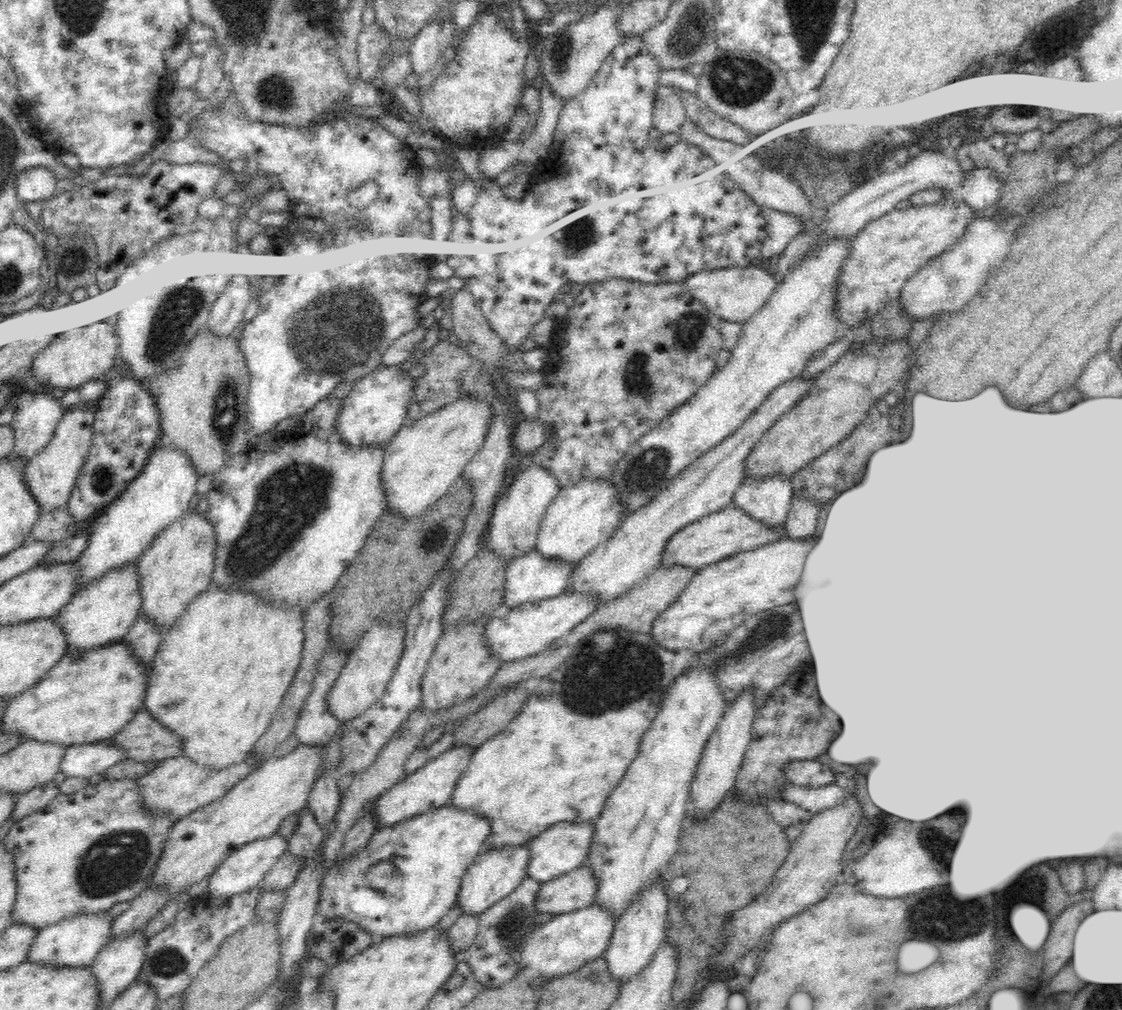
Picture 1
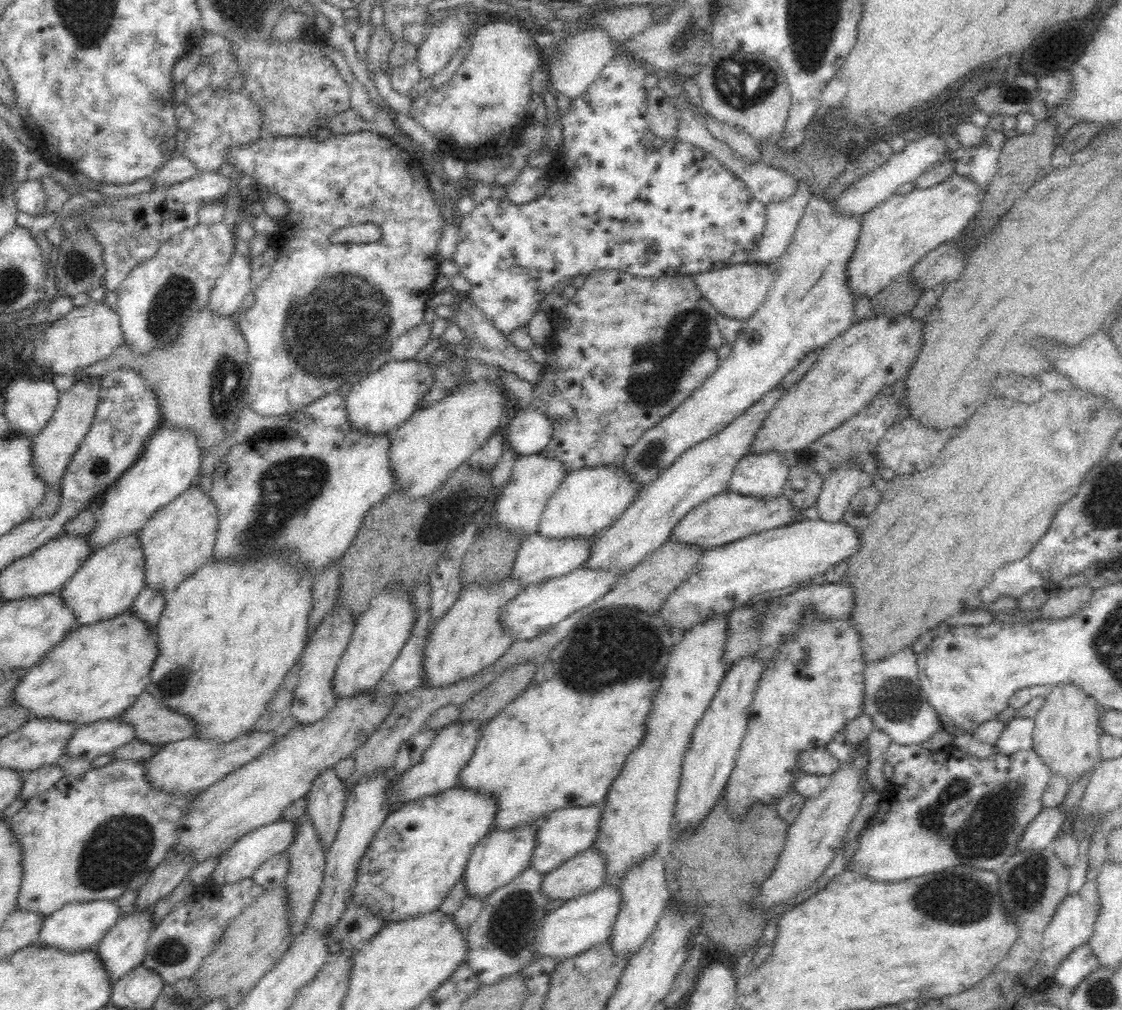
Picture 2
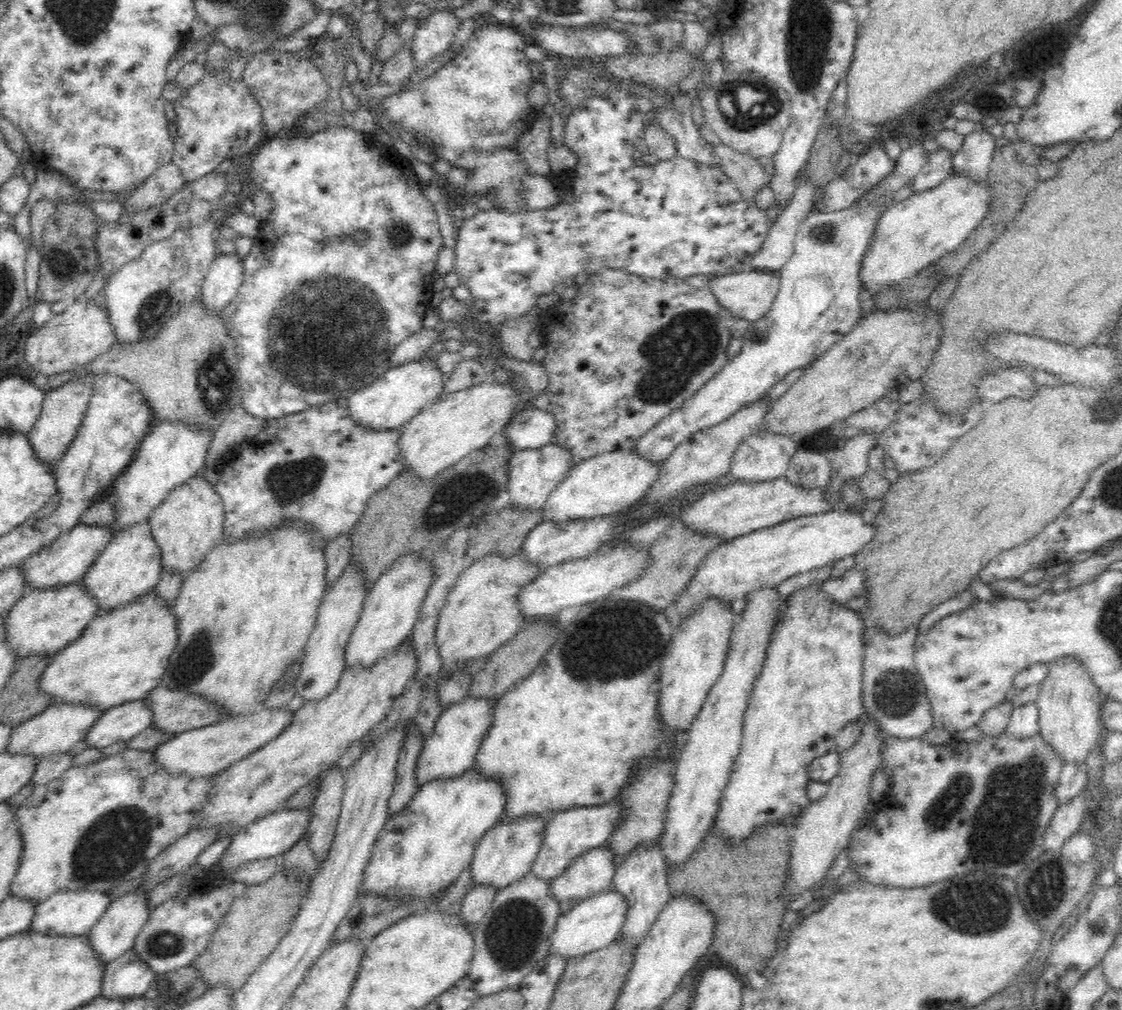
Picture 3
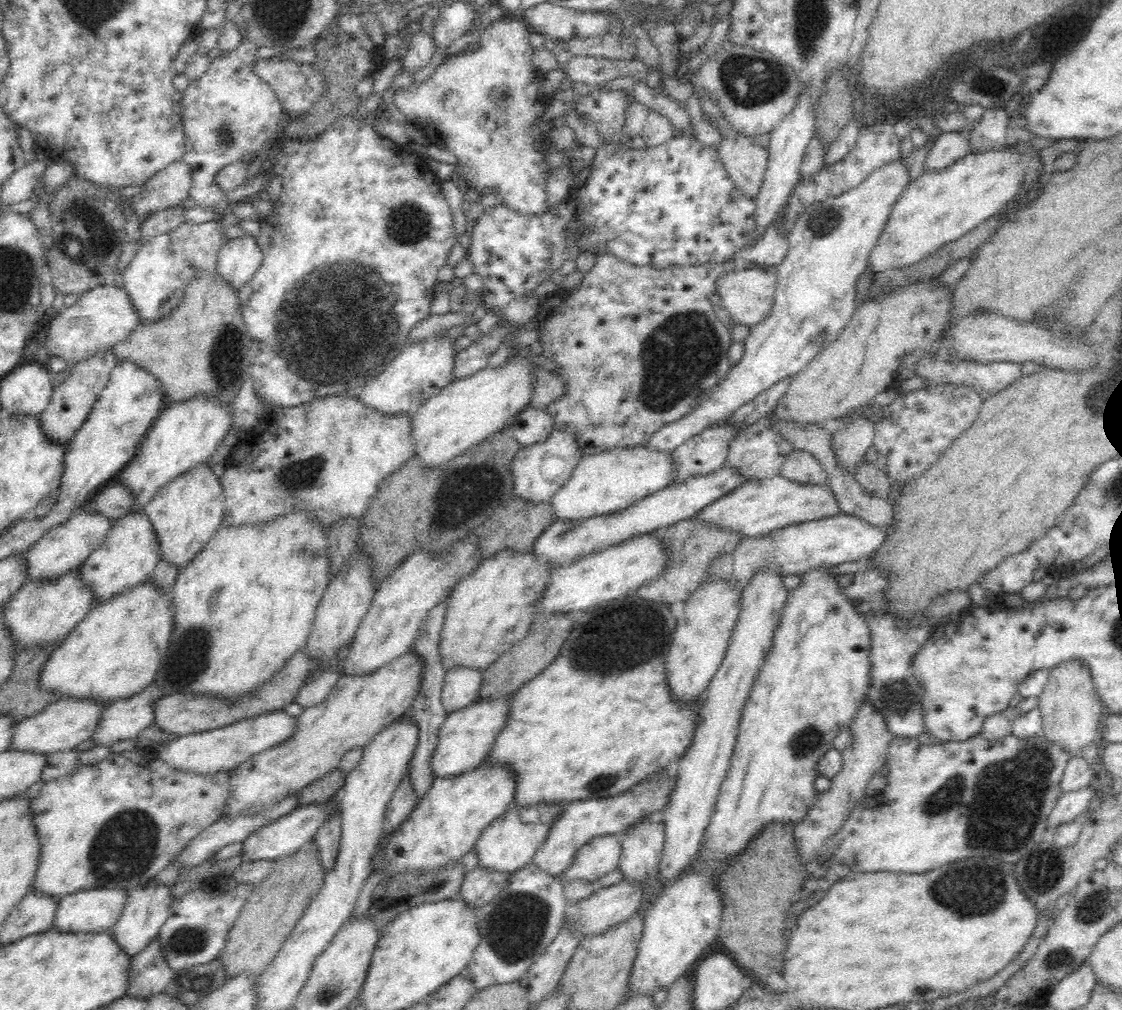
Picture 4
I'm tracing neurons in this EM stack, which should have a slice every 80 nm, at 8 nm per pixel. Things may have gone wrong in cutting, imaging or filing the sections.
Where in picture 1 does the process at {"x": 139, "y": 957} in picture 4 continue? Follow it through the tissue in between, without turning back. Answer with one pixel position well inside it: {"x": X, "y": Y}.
{"x": 136, "y": 1003}

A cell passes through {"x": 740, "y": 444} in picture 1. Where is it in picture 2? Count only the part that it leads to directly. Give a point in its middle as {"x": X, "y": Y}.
{"x": 705, "y": 469}

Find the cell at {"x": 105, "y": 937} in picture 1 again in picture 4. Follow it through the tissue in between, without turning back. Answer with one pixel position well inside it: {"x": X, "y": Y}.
{"x": 93, "y": 909}

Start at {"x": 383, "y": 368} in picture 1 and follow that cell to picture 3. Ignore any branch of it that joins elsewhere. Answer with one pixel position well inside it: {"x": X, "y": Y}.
{"x": 387, "y": 404}

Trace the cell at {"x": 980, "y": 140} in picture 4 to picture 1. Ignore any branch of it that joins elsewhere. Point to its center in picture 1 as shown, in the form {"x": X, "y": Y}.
{"x": 981, "y": 187}

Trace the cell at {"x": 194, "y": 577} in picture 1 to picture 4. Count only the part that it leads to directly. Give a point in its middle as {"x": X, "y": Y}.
{"x": 188, "y": 511}

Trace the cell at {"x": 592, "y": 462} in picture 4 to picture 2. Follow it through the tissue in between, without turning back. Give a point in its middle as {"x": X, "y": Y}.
{"x": 592, "y": 499}

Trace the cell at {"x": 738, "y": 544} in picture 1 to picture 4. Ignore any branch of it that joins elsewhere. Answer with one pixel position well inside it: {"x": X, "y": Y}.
{"x": 760, "y": 506}

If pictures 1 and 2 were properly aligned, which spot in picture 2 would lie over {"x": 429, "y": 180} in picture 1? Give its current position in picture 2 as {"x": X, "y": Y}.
{"x": 432, "y": 191}

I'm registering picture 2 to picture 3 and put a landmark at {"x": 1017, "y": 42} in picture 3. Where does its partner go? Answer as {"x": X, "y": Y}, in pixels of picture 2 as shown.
{"x": 1035, "y": 32}

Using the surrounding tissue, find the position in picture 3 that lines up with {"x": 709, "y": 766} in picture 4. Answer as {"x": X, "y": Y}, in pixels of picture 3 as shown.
{"x": 707, "y": 773}

